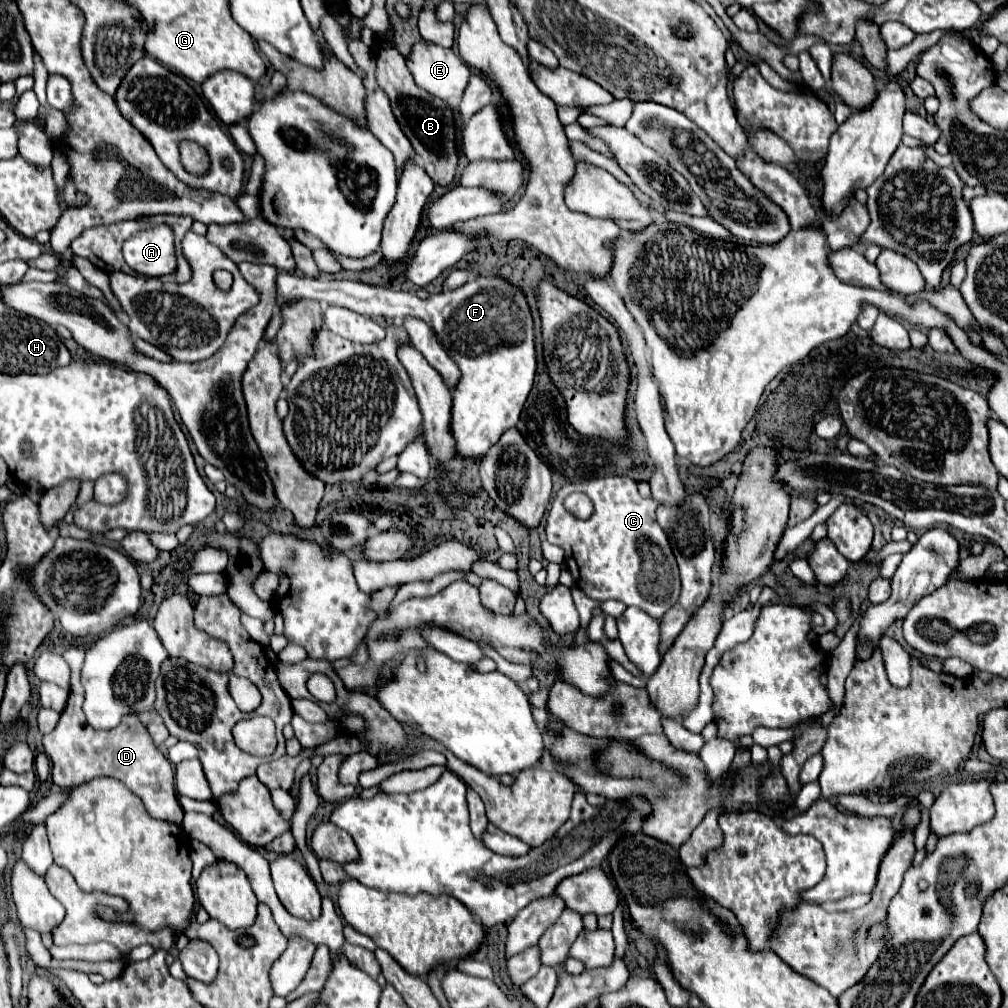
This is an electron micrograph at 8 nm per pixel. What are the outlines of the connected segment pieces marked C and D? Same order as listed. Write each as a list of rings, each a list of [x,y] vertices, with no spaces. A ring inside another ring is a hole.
[[[627,475],[571,483],[557,493],[549,509],[547,541],[565,549],[565,563],[569,571],[571,565],[577,567],[579,573],[571,575],[587,597],[597,601],[617,599],[643,609],[651,617],[661,617],[677,603],[681,583],[667,535],[655,521],[657,507],[657,501],[639,495],[637,483]],[[573,491],[587,493],[593,501],[593,515],[589,519],[577,519],[565,509],[563,501]],[[569,547],[573,551],[573,561],[569,561]]]
[[[71,647],[63,653],[65,661],[71,667],[71,693],[69,701],[61,713],[61,719],[53,733],[43,737],[45,755],[51,761],[51,773],[53,783],[63,789],[73,789],[77,785],[83,785],[85,781],[91,781],[93,777],[113,777],[125,783],[129,789],[133,789],[135,795],[139,795],[145,803],[145,809],[155,819],[165,819],[171,823],[181,825],[183,821],[183,809],[177,801],[175,793],[175,777],[173,777],[173,765],[167,761],[167,757],[157,749],[153,743],[147,727],[139,721],[139,715],[125,715],[119,727],[113,731],[97,731],[93,729],[83,713],[83,685],[79,681],[81,665],[83,665],[83,649]]]

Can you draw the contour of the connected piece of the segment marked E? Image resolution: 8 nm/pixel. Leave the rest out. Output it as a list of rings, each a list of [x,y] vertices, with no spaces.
[[[419,41],[413,45],[409,57],[407,57],[407,69],[413,73],[413,79],[415,83],[425,89],[427,93],[435,95],[435,97],[441,97],[443,101],[459,101],[465,87],[467,87],[467,81],[469,81],[469,67],[459,59],[459,55],[455,55],[451,49],[445,49],[441,45],[435,45],[431,41]]]

